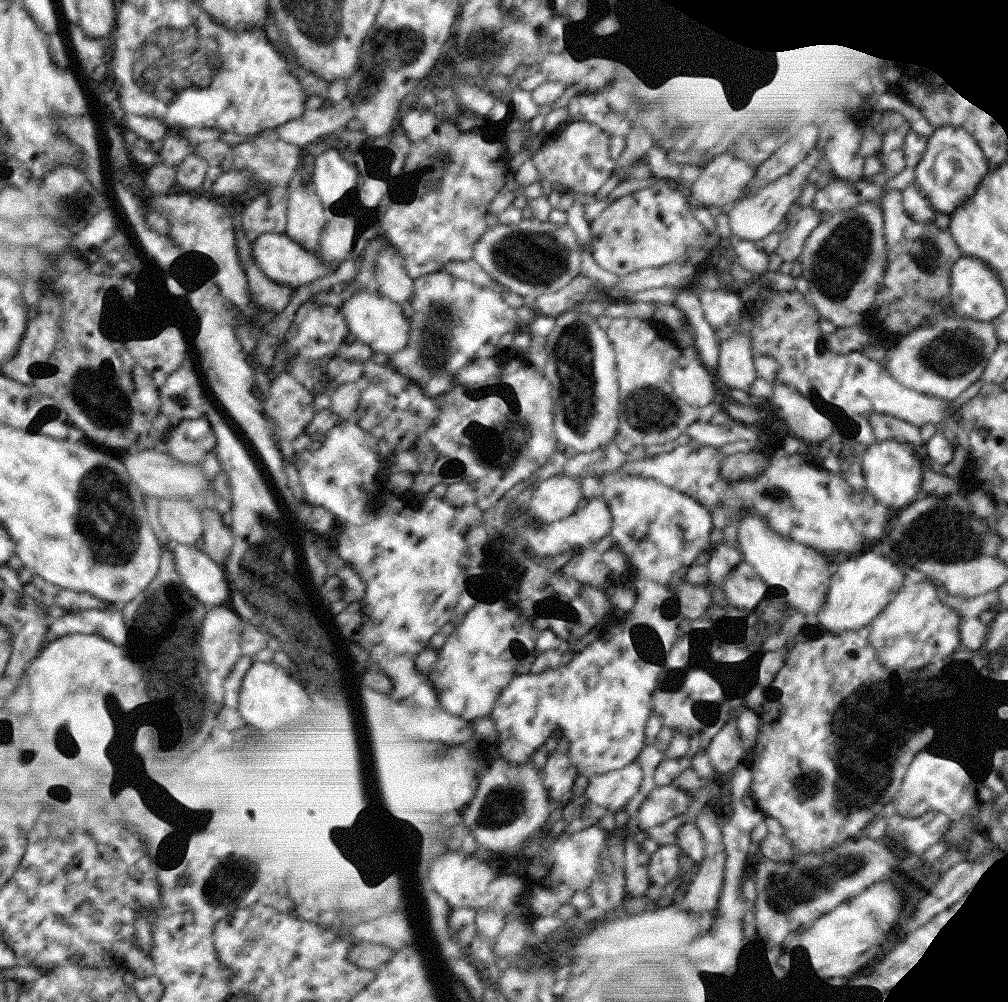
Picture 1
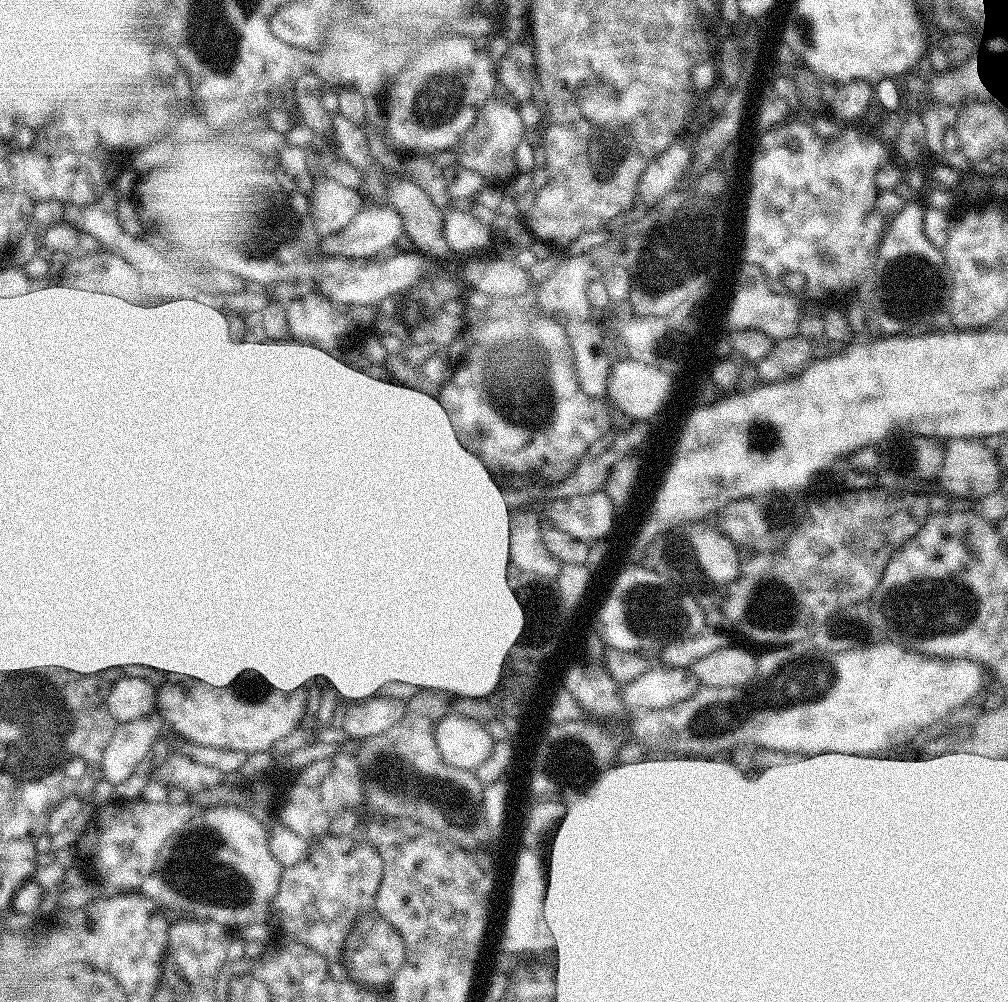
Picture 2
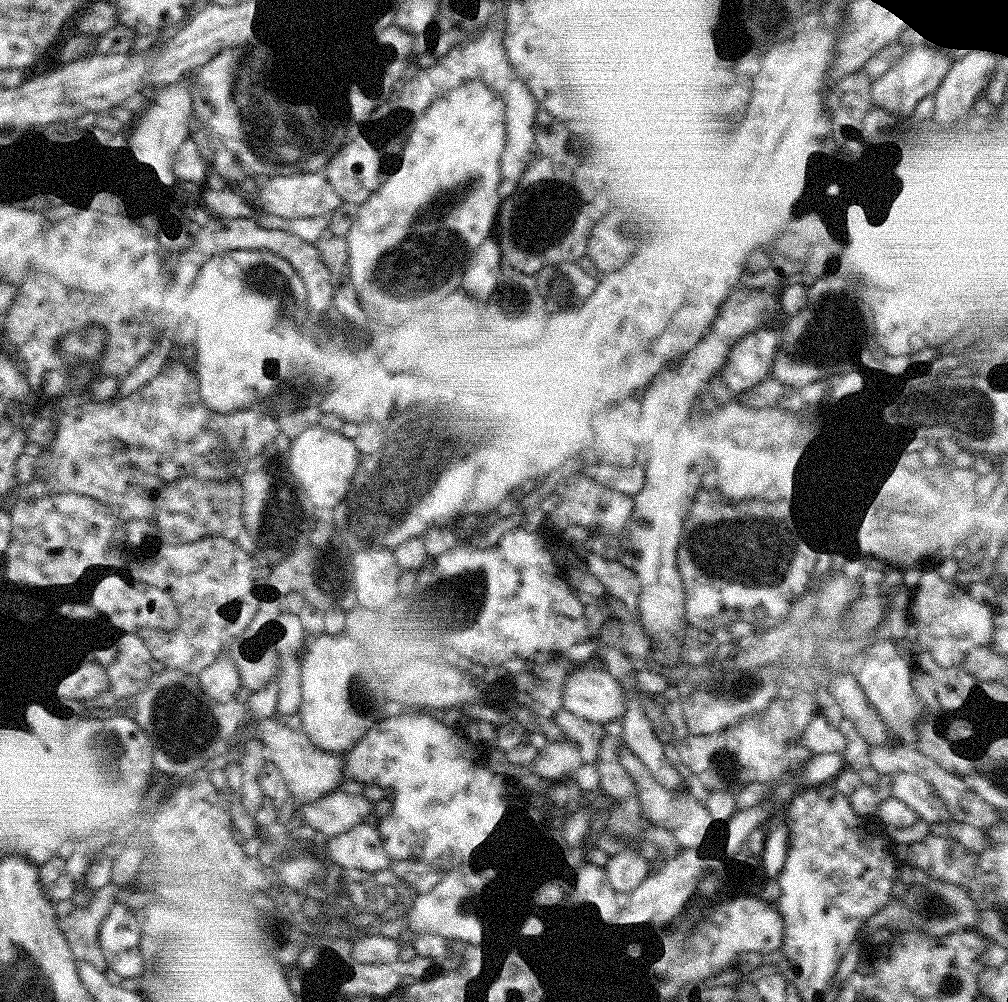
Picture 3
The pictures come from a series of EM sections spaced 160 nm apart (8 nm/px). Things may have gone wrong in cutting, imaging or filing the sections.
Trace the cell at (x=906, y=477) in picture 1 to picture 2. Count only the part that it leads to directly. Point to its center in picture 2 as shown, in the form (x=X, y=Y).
(x=9, y=287)

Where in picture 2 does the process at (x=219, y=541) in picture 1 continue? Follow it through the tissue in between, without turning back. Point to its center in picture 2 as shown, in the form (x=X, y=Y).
(x=621, y=667)

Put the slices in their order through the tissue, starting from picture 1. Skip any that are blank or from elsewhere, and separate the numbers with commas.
1, 3, 2

